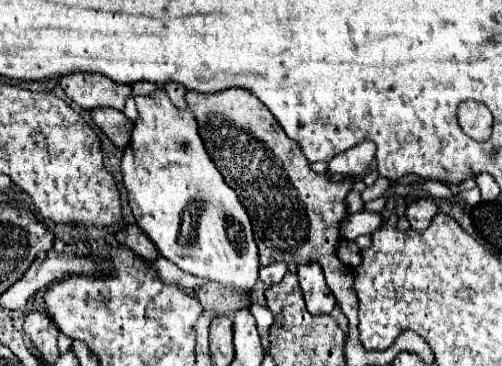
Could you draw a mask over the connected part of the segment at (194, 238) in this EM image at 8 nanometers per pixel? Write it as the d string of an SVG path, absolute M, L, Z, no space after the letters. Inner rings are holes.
M165 85L149 95L135 97L135 103L139 119L129 139L135 169L131 173L123 171L123 185L135 223L155 243L159 255L185 273L239 289L253 287L259 255L249 215L207 155L195 115L179 111L169 101Z

